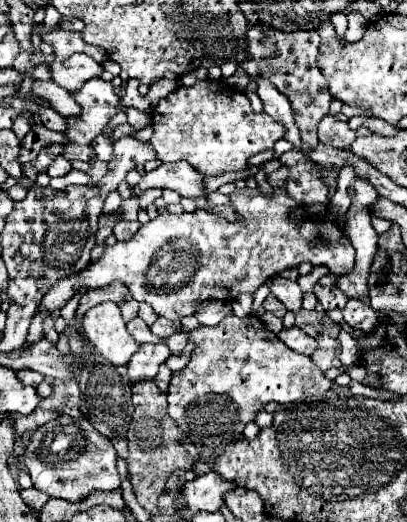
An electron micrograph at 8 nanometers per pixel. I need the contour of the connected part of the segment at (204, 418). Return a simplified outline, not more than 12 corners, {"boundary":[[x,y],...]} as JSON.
{"boundary":[[258,316],[186,334],[168,414],[220,452],[334,384]]}

